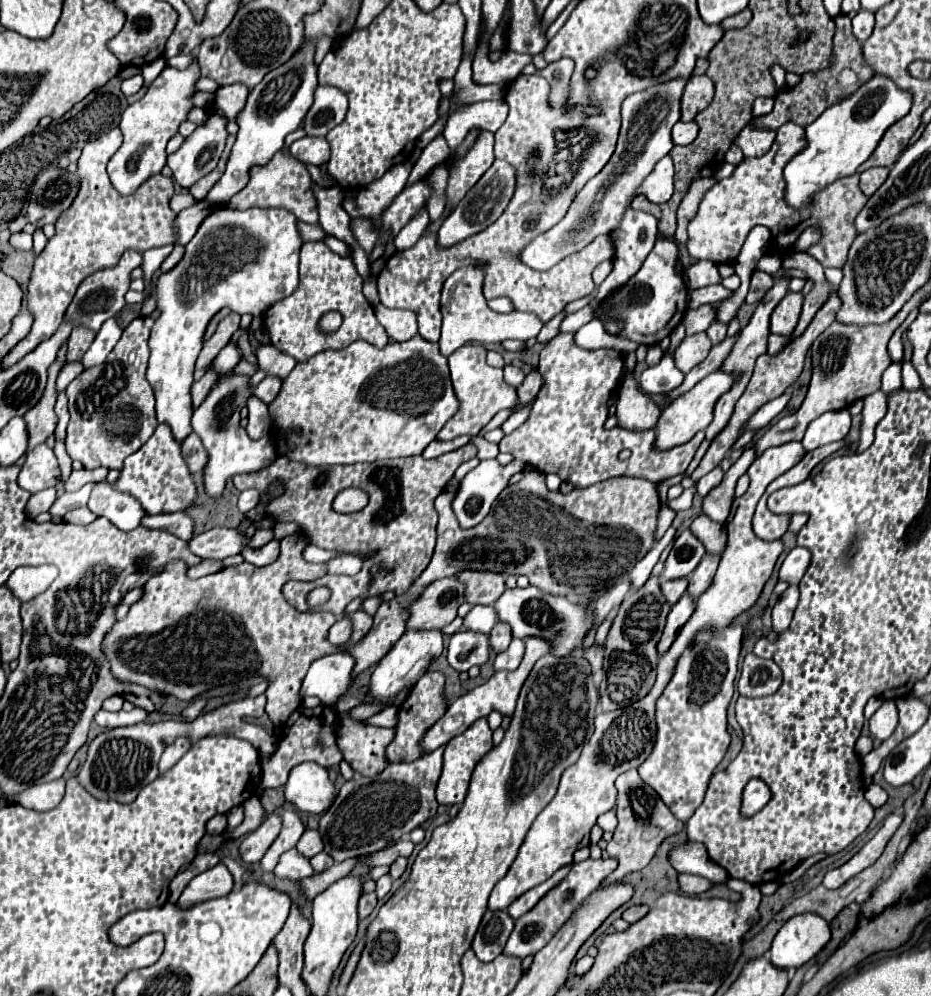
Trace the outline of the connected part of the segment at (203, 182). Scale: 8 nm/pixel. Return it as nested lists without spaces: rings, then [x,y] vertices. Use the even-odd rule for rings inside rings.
[[[230,135],[228,137],[228,141],[226,141],[226,149],[224,149],[224,153],[222,153],[220,160],[218,162],[218,167],[210,173],[210,175],[206,175],[204,179],[200,179],[196,185],[192,185],[190,187],[190,195],[196,199],[196,201],[202,201],[206,195],[208,195],[208,191],[214,187],[214,183],[222,177],[222,173],[224,173],[226,164],[228,161],[228,155],[230,155],[230,149],[232,149],[232,145],[234,145],[234,135]]]

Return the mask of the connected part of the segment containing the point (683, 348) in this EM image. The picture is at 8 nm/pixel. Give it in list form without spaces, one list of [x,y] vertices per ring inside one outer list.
[[[696,333],[696,335],[684,337],[682,343],[674,351],[676,367],[682,373],[688,373],[692,367],[696,367],[700,363],[700,361],[694,361],[694,359],[704,359],[710,349],[712,349],[712,343],[710,343],[706,333]]]

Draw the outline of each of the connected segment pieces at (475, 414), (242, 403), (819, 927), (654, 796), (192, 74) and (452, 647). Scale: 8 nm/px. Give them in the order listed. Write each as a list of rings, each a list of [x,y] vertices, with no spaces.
[[[468,343],[454,351],[450,357],[450,375],[454,383],[454,393],[458,397],[458,411],[450,417],[450,421],[442,427],[438,433],[438,439],[454,439],[458,435],[478,435],[482,427],[502,409],[514,409],[518,405],[516,389],[508,383],[504,383],[502,369],[494,369],[486,363],[486,349],[482,345]]]
[[[228,371],[220,375],[218,383],[212,387],[204,403],[194,411],[192,415],[192,429],[202,439],[210,459],[204,473],[206,493],[210,497],[220,497],[224,491],[224,485],[228,477],[232,479],[238,473],[252,473],[266,465],[270,465],[276,459],[276,445],[274,439],[264,437],[258,441],[252,441],[246,433],[246,429],[240,427],[240,409],[246,407],[248,397],[252,395],[252,387],[248,383],[250,375],[234,375],[234,371]]]
[[[796,915],[782,925],[770,947],[770,963],[778,969],[798,969],[830,941],[828,923],[814,915]]]
[[[636,769],[622,773],[616,779],[616,789],[618,789],[618,803],[616,803],[618,827],[616,827],[614,837],[608,843],[606,851],[610,857],[618,859],[618,867],[614,873],[610,873],[606,877],[604,883],[616,883],[616,881],[624,879],[624,875],[628,875],[632,871],[640,871],[642,867],[646,867],[650,863],[650,859],[654,857],[656,849],[660,847],[660,843],[668,835],[674,835],[682,829],[682,821],[678,821],[670,813],[670,809],[662,803],[658,793],[640,779]]]
[[[194,59],[186,69],[174,69],[166,67],[148,87],[146,95],[136,101],[134,105],[126,107],[122,113],[120,129],[124,133],[122,147],[114,153],[114,157],[108,163],[108,175],[114,185],[114,189],[122,195],[134,193],[148,177],[162,171],[164,157],[166,157],[166,143],[172,139],[172,135],[178,133],[180,123],[188,119],[192,105],[192,95],[196,93],[196,81],[200,79],[200,67]]]
[[[458,631],[448,645],[448,663],[456,671],[468,671],[474,665],[484,665],[490,659],[488,635],[478,631]]]

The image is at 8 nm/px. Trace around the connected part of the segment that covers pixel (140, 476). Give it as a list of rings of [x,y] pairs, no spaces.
[[[158,425],[156,433],[136,453],[126,457],[124,469],[114,487],[134,495],[150,515],[188,511],[196,501],[196,485],[192,481],[192,473],[188,471],[188,465],[180,453],[180,445],[172,437],[168,425]]]

